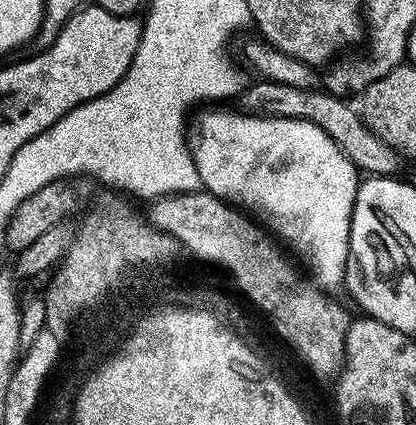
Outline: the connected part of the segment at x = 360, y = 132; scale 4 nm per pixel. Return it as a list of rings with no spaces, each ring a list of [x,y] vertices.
[[[254,80],[247,85],[240,95],[241,109],[247,114],[261,114],[272,118],[303,118],[316,124],[348,156],[355,168],[370,176],[394,176],[399,172],[400,155],[388,144],[384,144],[362,123],[362,117],[341,97],[329,92],[317,94],[317,89],[301,90],[288,84]]]

